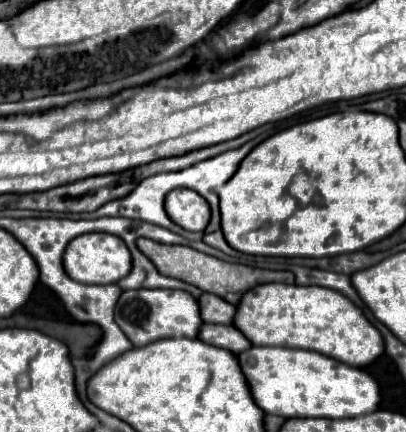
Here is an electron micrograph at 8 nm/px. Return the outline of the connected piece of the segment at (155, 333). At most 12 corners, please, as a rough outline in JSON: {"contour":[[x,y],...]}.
{"contour":[[128,290],[116,324],[134,346],[196,338],[196,298]]}

